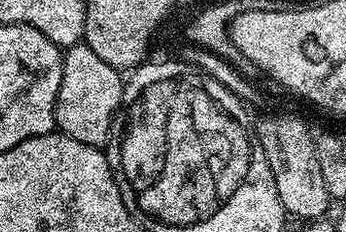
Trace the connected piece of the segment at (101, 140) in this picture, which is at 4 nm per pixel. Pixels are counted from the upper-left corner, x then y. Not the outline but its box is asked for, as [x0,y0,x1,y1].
[56,44,125,146]

